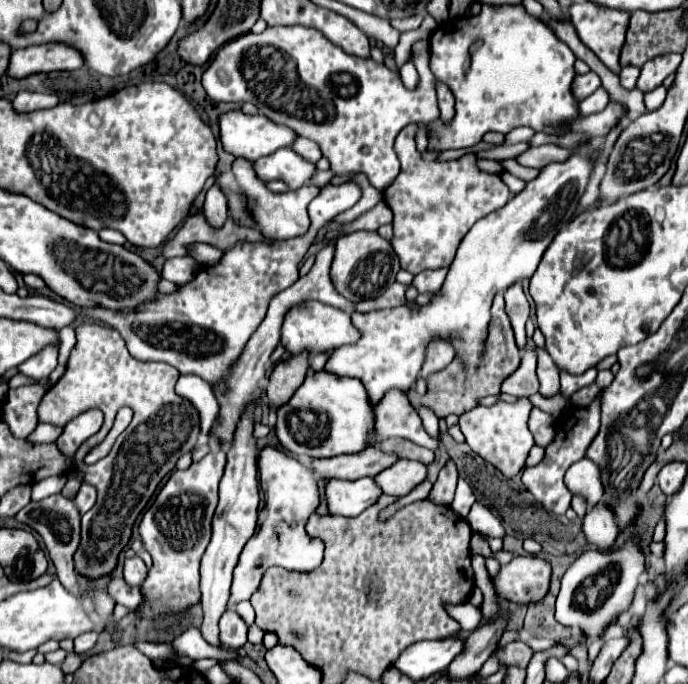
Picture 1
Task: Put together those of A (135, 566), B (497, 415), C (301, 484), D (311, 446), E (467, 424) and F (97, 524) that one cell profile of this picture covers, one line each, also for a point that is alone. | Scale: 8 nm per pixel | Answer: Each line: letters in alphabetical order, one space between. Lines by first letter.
A
B E
C
D
F

